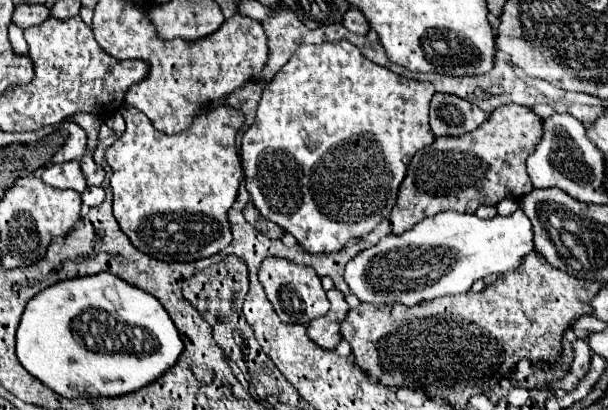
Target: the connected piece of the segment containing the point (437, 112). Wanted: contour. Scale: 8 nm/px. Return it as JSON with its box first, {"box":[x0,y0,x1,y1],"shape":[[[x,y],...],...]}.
{"box":[430,92,488,136],"shape":[[[436,92],[430,102],[430,128],[436,136],[460,136],[478,128],[488,114],[476,104],[454,96]]]}

